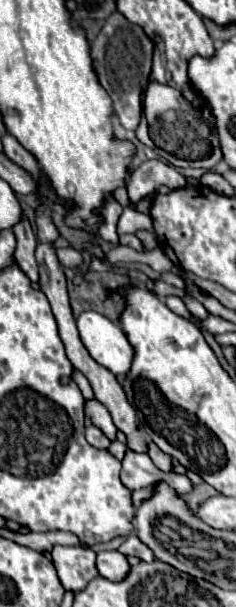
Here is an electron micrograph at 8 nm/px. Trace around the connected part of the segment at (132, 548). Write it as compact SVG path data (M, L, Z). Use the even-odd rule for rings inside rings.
M134 534L128 536L128 538L120 544L118 550L120 550L124 556L138 556L138 558L144 560L144 562L152 562L152 560L154 560L154 554L150 552L150 548L146 548Z

